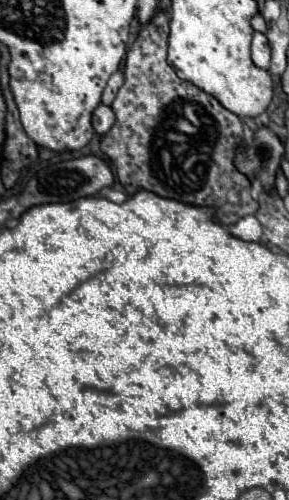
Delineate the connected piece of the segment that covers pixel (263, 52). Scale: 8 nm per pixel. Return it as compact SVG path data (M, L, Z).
M255 32L253 34L253 44L251 44L251 58L255 62L255 66L267 70L269 68L269 60L271 60L271 48L269 42L265 38L265 34Z

